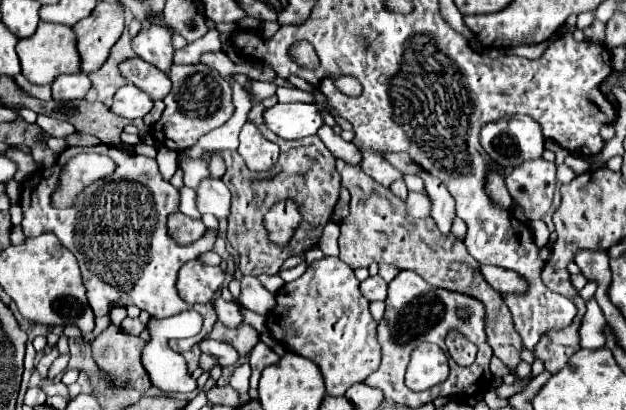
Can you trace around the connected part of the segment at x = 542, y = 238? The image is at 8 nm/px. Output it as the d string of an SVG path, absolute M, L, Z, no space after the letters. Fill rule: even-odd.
M543 220L529 222L529 230L531 230L533 240L535 240L535 244L537 244L539 248L543 248L543 246L549 244L549 230L547 230L547 226L545 226Z

